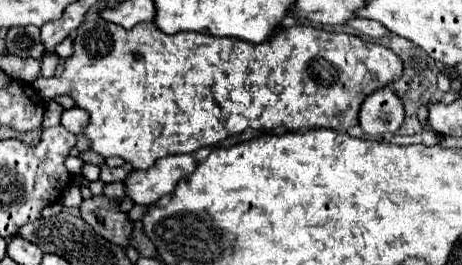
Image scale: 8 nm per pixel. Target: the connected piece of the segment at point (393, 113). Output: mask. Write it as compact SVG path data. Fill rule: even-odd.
M382 87L364 99L360 109L360 127L366 137L376 137L382 133L396 133L404 121L404 105L400 97L390 89Z

